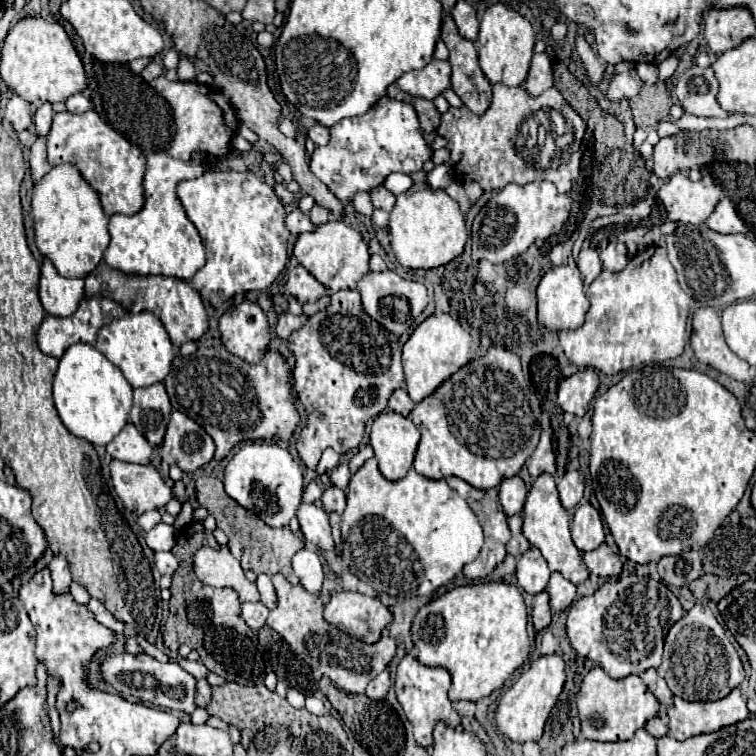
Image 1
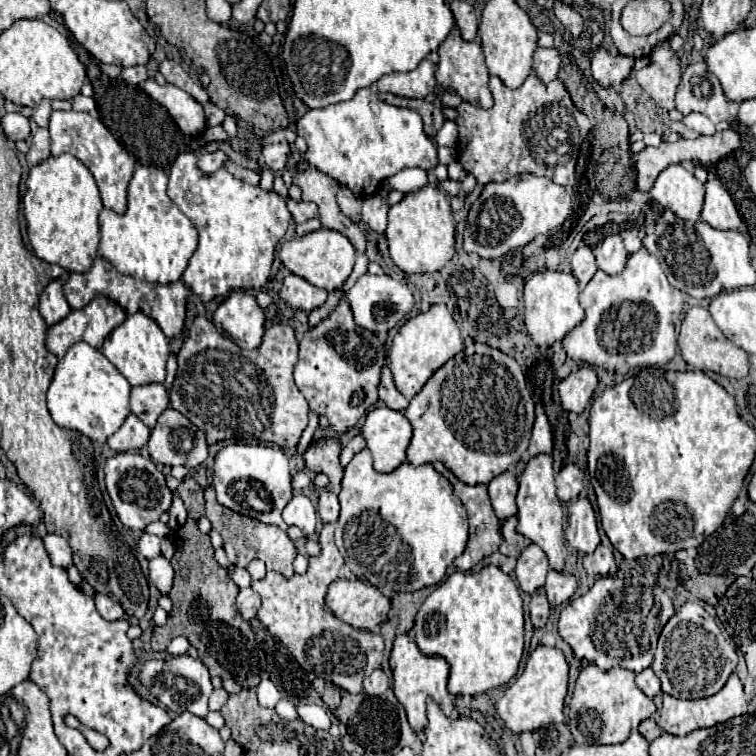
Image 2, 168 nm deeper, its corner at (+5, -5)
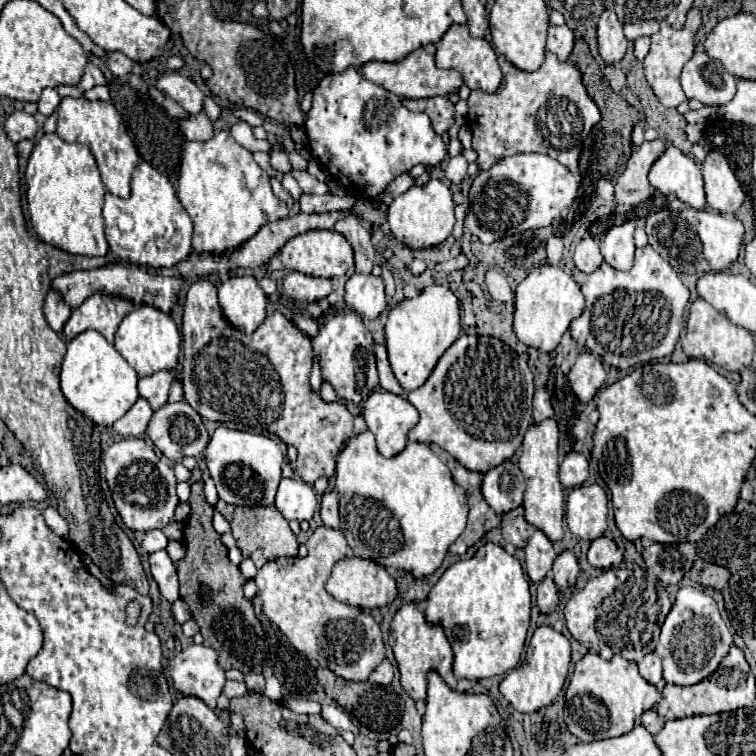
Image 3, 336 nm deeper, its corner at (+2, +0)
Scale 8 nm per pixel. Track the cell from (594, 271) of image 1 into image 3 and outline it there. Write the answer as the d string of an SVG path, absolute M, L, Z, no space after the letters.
M584 236L582 242L576 246L576 252L574 252L574 264L578 270L590 274L594 272L600 264L604 262L600 250L598 250L598 242L592 238L592 236Z

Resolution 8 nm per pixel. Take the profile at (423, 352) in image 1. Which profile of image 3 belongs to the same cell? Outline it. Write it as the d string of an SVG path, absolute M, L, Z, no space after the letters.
M440 284L426 288L416 298L406 298L400 306L390 310L386 322L386 350L394 376L406 392L420 388L428 380L440 356L458 340L460 330L458 298L450 288Z

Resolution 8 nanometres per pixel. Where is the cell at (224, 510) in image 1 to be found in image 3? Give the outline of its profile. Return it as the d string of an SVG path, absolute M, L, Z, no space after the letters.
M218 500L214 510L218 510L230 522L232 536L234 536L236 546L240 548L244 558L250 558L252 552L258 550L258 548L264 552L266 560L274 560L274 558L280 558L280 556L294 558L298 554L300 544L298 544L294 532L290 530L288 520L274 506L270 506L270 508L266 508L266 506L248 508L248 506L230 506L224 500Z

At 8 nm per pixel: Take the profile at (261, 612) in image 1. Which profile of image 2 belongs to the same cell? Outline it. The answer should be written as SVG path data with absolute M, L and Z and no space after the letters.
M247 587L247 589L241 589L241 591L239 591L237 607L239 607L241 615L249 621L251 617L257 615L257 611L259 611L259 607L261 607L261 599L259 599L259 595L257 595L251 587Z

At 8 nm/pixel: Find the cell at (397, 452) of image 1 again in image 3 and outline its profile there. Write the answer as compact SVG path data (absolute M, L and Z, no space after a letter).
M386 390L372 392L372 394L368 396L362 416L364 416L366 424L368 424L368 430L376 436L378 452L380 452L384 458L392 458L392 456L400 454L400 452L406 448L408 432L410 432L410 428L414 428L416 422L418 422L418 410L416 410L406 398L396 396L396 394L388 394Z

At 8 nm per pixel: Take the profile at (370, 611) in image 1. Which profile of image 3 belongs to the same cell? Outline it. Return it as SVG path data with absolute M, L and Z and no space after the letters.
M356 556L354 558L344 558L334 566L332 576L326 582L326 590L338 602L348 604L348 606L358 606L362 610L366 610L366 608L382 608L382 606L394 602L394 598L398 594L394 578L382 566L376 566L374 562L368 562L368 560L356 558Z

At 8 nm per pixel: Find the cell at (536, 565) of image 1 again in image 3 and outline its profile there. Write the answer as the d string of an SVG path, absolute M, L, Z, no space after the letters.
M536 530L532 534L532 538L528 540L528 546L524 548L524 552L526 552L524 568L526 568L528 576L530 576L530 580L534 584L538 584L550 572L552 562L556 558L556 550L554 550L552 542L540 530Z

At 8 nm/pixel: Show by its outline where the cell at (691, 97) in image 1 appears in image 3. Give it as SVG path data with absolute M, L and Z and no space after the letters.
M696 52L686 62L680 82L688 100L698 100L704 106L724 106L736 94L736 78L706 52Z

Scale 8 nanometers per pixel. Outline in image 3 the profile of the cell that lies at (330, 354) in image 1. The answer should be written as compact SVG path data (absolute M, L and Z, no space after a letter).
M342 310L328 316L320 324L318 334L312 338L312 346L314 346L314 356L318 358L322 370L322 380L332 384L340 398L360 404L370 396L370 392L374 392L374 386L378 386L374 340L372 332L356 312Z

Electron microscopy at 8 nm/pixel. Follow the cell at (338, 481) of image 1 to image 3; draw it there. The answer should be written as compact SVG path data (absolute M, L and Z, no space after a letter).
M198 280L186 294L186 306L182 316L182 348L184 348L184 400L208 422L222 422L236 430L260 434L276 434L284 444L298 448L296 472L304 482L314 484L316 478L330 478L336 472L336 456L352 438L352 414L342 402L324 404L322 398L310 392L310 370L312 370L312 344L310 338L296 328L296 324L282 312L274 312L254 334L236 330L222 314L218 306L216 286L208 280Z

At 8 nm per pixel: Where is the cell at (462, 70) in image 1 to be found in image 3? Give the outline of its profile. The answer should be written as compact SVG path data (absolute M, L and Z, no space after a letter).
M454 24L442 36L442 40L436 44L436 48L438 48L436 50L436 66L438 68L454 68L456 72L460 72L464 84L470 90L484 90L484 92L490 92L490 94L498 90L500 80L502 80L502 72L500 72L498 62L496 62L496 52L486 40L472 38L468 34L468 26Z

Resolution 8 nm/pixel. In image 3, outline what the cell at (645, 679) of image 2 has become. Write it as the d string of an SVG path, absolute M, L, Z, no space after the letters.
M646 654L638 664L638 668L640 668L640 676L650 684L656 686L662 680L662 662L656 654Z

